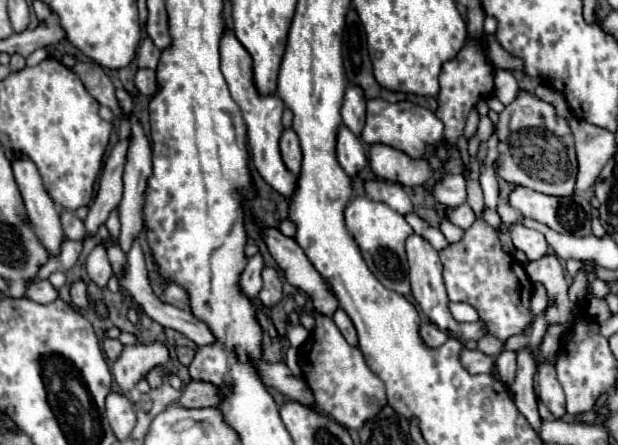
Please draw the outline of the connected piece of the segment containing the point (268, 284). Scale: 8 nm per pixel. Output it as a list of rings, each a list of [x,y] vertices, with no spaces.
[[[265,267],[263,269],[263,289],[259,293],[259,299],[263,301],[263,305],[273,307],[279,299],[281,299],[281,283],[279,283],[279,275],[275,269]]]

